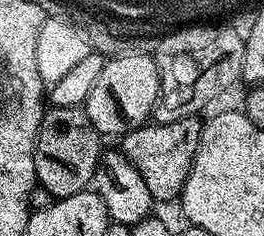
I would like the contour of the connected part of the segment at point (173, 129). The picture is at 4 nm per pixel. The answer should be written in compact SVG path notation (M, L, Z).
M197 116L175 120L171 124L153 122L138 130L128 130L120 139L120 153L133 165L135 172L143 176L154 203L169 202L172 198L173 201L180 199L181 189L185 186L191 164L195 160L195 152L199 148L202 125L202 119Z

